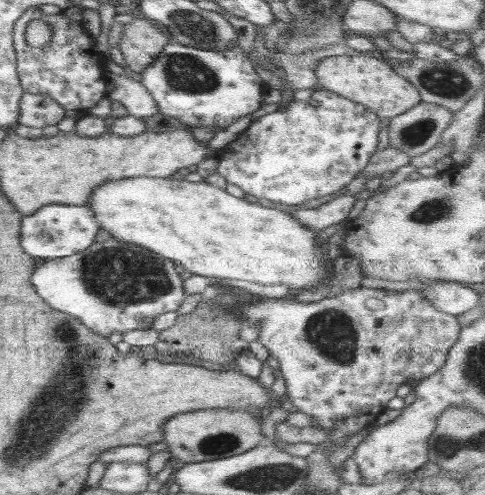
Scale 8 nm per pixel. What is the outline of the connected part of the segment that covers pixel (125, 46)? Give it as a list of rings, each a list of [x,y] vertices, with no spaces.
[[[135,18],[123,25],[121,39],[117,45],[127,66],[141,73],[149,67],[157,55],[171,41],[168,33],[146,18]]]

